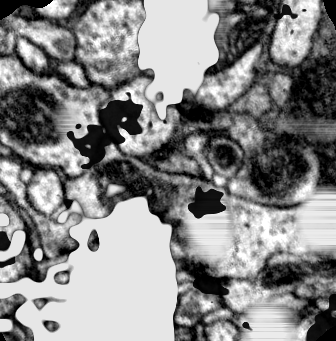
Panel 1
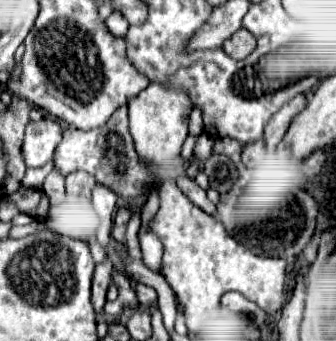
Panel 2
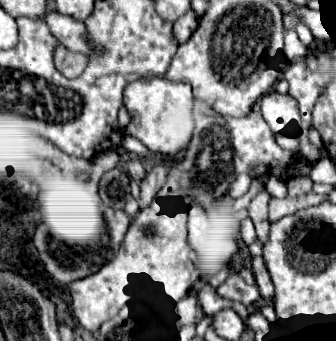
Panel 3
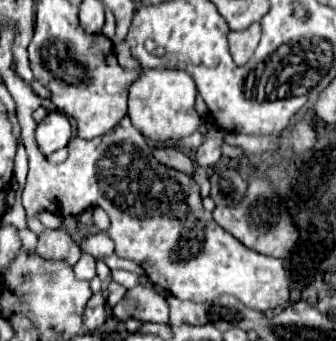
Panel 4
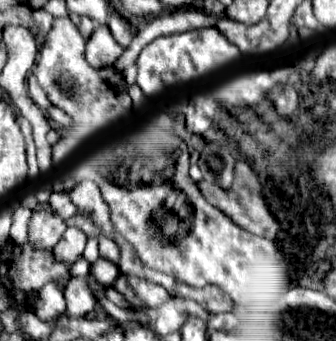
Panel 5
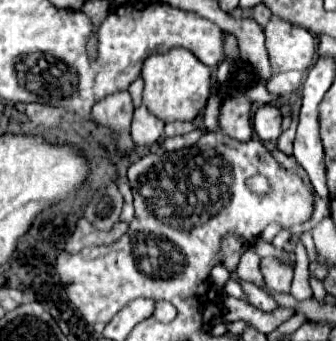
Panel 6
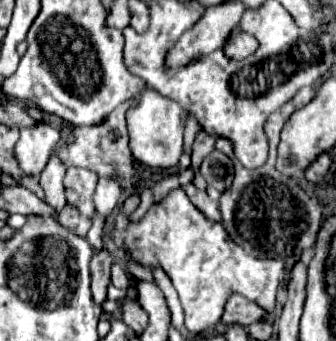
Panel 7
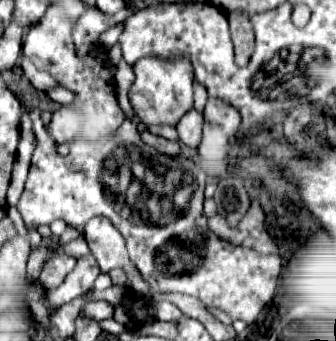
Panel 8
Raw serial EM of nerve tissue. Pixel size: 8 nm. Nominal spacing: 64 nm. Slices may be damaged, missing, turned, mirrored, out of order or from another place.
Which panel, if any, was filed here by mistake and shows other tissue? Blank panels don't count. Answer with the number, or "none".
none

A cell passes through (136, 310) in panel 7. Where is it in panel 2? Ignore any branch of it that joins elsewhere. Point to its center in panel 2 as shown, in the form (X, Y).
(140, 325)

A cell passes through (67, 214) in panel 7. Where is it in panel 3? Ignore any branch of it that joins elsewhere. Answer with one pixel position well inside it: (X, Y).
(286, 206)

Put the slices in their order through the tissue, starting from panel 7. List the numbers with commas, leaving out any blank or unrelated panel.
7, 2, 3, 1, 4, 5, 8, 6

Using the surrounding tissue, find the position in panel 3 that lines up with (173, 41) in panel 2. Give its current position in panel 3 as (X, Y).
(134, 45)

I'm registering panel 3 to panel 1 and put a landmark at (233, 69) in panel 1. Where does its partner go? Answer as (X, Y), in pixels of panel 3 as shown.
(54, 131)

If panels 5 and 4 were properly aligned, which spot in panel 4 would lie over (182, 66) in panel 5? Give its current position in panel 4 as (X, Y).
(169, 35)

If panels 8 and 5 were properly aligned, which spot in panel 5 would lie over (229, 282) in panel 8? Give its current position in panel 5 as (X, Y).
(220, 262)

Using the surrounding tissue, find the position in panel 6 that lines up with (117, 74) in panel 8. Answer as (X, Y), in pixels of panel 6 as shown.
(218, 74)

